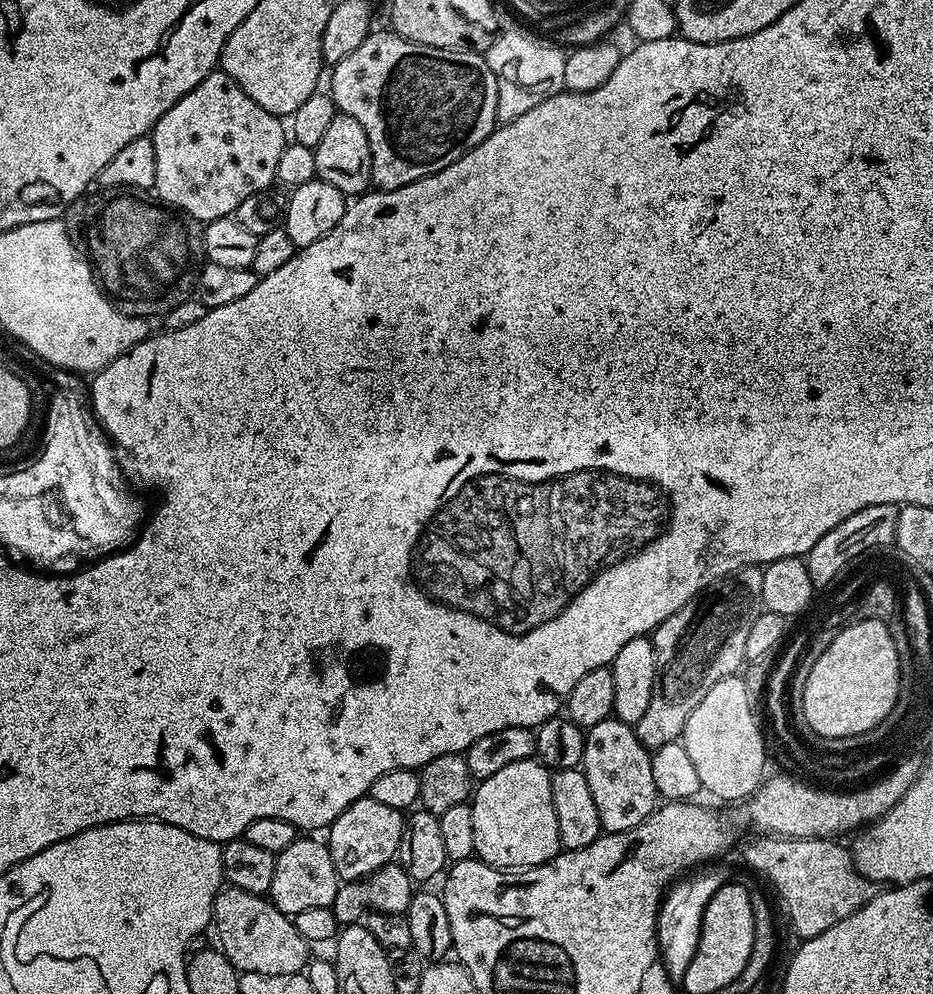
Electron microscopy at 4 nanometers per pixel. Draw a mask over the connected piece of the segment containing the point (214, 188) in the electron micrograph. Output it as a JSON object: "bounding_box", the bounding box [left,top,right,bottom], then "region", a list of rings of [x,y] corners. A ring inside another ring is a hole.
{"bounding_box":[150,70,286,222],"region":[[[214,70],[201,84],[194,86],[190,94],[174,102],[174,106],[162,114],[150,139],[154,146],[154,162],[158,162],[155,195],[160,195],[165,205],[179,210],[185,217],[209,222],[231,217],[250,194],[258,194],[258,190],[266,190],[277,183],[278,158],[282,158],[286,143],[286,124],[281,117],[270,114],[270,110],[262,110],[234,78],[222,70]]]}

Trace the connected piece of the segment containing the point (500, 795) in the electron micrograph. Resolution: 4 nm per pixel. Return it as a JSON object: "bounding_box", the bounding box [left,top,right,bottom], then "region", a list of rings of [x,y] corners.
{"bounding_box":[470,759,561,870],"region":[[[539,759],[510,762],[498,774],[479,781],[470,797],[474,814],[474,853],[501,870],[523,870],[545,864],[561,851],[554,815],[552,772]]]}

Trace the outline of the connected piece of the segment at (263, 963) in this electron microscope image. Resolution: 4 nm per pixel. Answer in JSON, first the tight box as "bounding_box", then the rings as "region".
{"bounding_box":[212,886,310,978],"region":[[[231,886],[221,887],[212,907],[212,924],[216,928],[216,936],[220,939],[219,951],[241,973],[253,972],[271,978],[287,978],[297,970],[303,969],[309,963],[308,949],[310,944],[295,928],[293,921],[279,912],[271,899],[255,896],[246,890],[238,890]]]}

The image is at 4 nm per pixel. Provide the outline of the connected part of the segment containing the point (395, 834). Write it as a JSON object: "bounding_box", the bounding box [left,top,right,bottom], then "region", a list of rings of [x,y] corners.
{"bounding_box":[326,795,406,881],"region":[[[370,795],[346,806],[346,810],[338,814],[338,818],[326,832],[330,858],[341,881],[363,880],[365,876],[377,872],[380,868],[389,867],[397,859],[405,823],[406,816],[401,809],[385,806],[383,802],[374,802]]]}

